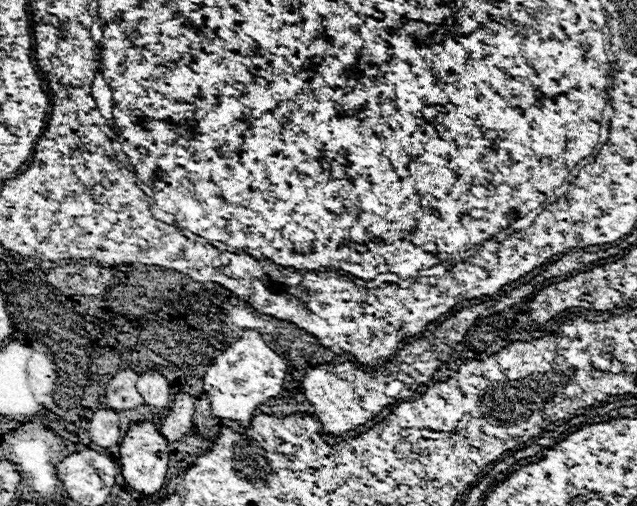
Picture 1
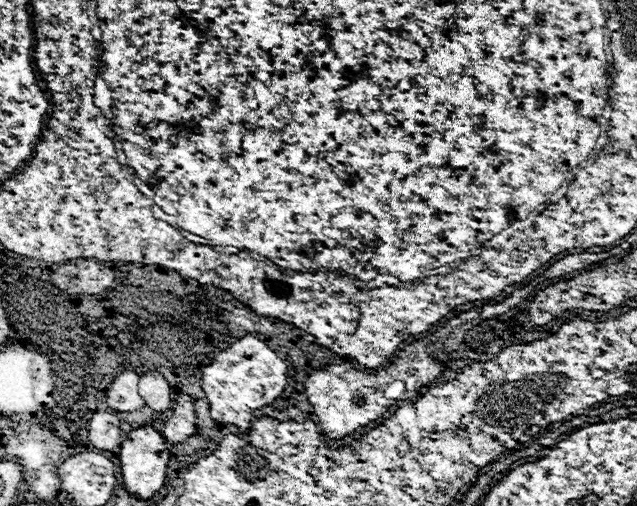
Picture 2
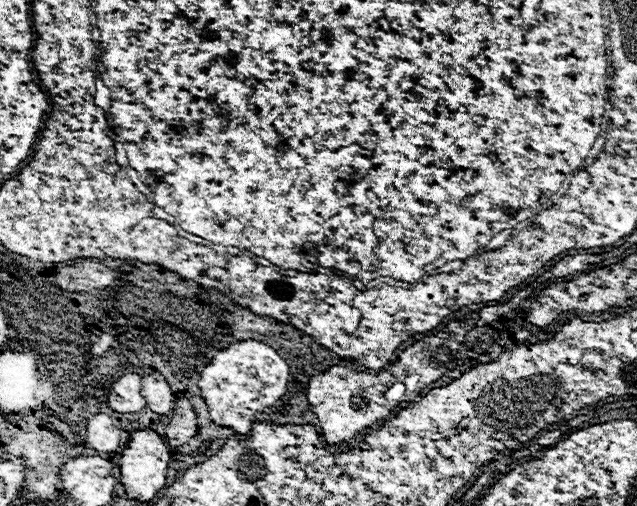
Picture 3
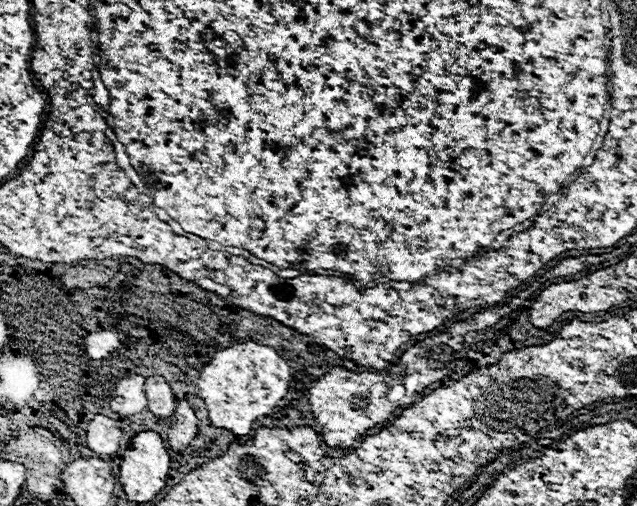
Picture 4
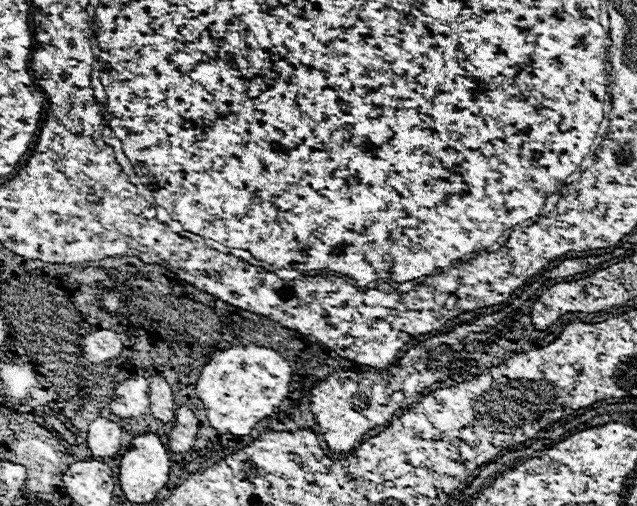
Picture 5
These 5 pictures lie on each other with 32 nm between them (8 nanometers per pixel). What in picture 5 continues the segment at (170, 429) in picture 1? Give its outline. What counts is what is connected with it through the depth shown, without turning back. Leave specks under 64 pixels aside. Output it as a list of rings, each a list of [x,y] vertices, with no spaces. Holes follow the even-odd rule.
[[[180,406],[174,414],[174,426],[168,434],[168,448],[172,454],[184,454],[192,448],[198,432],[198,420],[188,406]]]

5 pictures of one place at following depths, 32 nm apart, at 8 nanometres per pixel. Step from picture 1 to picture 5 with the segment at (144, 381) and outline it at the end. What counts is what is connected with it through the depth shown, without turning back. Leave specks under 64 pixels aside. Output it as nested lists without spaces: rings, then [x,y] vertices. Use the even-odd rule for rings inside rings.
[[[152,376],[152,378],[148,378],[148,386],[150,386],[152,416],[156,420],[160,420],[162,424],[174,422],[174,412],[176,412],[178,404],[174,402],[174,394],[172,394],[170,386],[166,384],[166,380],[162,376]]]

